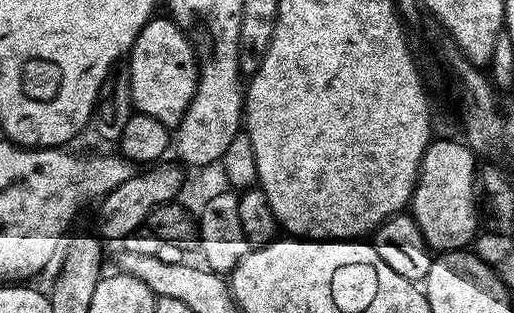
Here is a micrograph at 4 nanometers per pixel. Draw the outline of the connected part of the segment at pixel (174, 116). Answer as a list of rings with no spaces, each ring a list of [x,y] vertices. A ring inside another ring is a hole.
[[[152,16],[141,28],[137,40],[131,46],[129,63],[126,67],[127,75],[131,77],[131,104],[138,113],[153,116],[153,120],[161,120],[169,128],[178,127],[185,116],[189,104],[195,95],[197,80],[199,79],[199,63],[195,60],[195,47],[191,39],[184,34],[183,29],[170,16]]]

